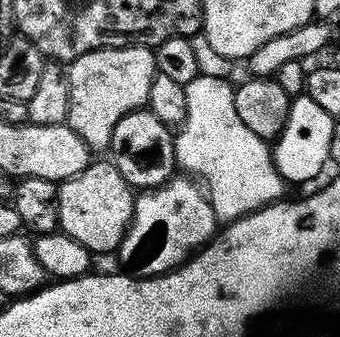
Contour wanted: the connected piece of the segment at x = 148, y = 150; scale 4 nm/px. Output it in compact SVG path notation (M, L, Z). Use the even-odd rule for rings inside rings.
M146 107L123 114L115 123L109 140L108 152L113 165L123 175L123 179L134 190L144 191L164 185L175 173L173 155L174 134L170 126L164 125L153 110Z

